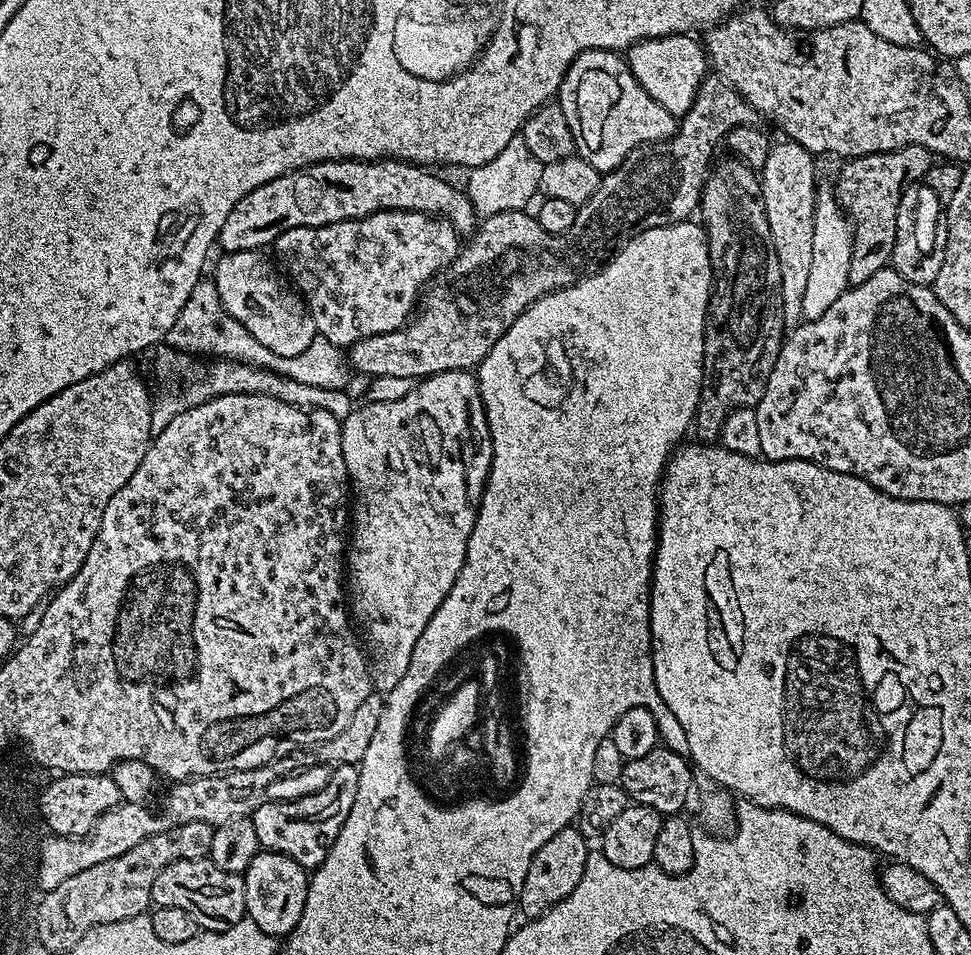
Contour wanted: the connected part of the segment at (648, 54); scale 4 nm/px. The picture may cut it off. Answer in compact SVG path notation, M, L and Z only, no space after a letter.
M692 34L679 36L659 36L649 40L639 40L626 50L626 59L634 78L648 91L650 98L662 106L671 116L677 118L687 114L694 98L698 94L698 86L704 77L709 75L708 54L703 43Z

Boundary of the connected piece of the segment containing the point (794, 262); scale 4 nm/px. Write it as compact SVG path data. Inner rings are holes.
M781 139L781 144L773 143L768 150L768 157L764 163L760 177L760 197L764 199L766 218L770 226L770 238L774 246L774 254L778 258L778 270L782 274L780 297L782 298L782 314L784 327L791 330L801 323L802 298L806 295L806 282L810 278L810 257L814 250L814 206L816 205L816 160L817 157L807 152L801 144L793 140Z

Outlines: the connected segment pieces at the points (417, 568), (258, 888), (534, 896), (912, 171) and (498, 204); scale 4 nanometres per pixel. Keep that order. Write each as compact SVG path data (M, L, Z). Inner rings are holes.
M468 370L425 376L419 382L413 383L410 394L406 394L406 398L398 398L398 402L377 404L368 402L364 405L365 408L357 407L342 421L342 454L346 458L350 492L355 500L350 508L350 535L346 540L346 596L350 601L351 615L357 621L368 620L368 640L372 643L372 652L370 648L372 686L377 693L387 694L390 690L394 690L394 686L398 686L402 674L406 674L406 666L410 666L410 654L414 654L414 642L422 638L422 630L426 630L430 618L434 618L434 610L442 606L446 594L450 594L462 570L470 530L476 521L476 509L480 506L480 499L488 481L488 471L492 465L492 439L488 429L488 419L482 406L480 385L477 377Z
M263 849L255 855L247 870L242 873L246 890L246 916L267 936L287 937L302 918L302 906L306 906L306 890L309 873L300 863L288 855Z
M569 826L558 830L538 854L530 862L530 870L526 870L526 878L522 882L522 890L518 908L525 912L525 917L543 916L555 904L560 904L572 894L574 886L582 882L582 874L586 870L586 862L590 859L588 852L589 841L581 834L579 827Z
M907 144L893 152L875 152L854 156L836 176L834 195L852 225L852 257L849 285L855 286L874 278L878 270L889 267L896 237L898 202L904 189L923 181L934 163L933 153L917 144Z
M516 135L488 164L471 169L466 191L479 217L521 211L539 193L543 164L526 147L523 135Z

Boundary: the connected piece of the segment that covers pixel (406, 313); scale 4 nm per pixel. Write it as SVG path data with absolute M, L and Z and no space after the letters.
M394 210L393 212L375 212L369 216L364 216L361 220L343 220L342 222L334 222L333 224L318 226L317 228L285 230L276 240L274 251L276 251L277 256L275 256L275 259L278 261L278 264L278 259L280 259L281 265L279 264L279 267L283 269L286 276L286 271L288 271L289 277L287 276L287 279L289 281L296 280L297 285L295 284L295 287L302 293L302 299L308 306L308 313L314 318L314 326L316 327L317 333L324 335L330 342L336 344L337 348L347 350L353 344L357 344L362 338L370 338L371 336L386 334L387 332L393 332L399 328L403 328L417 307L418 293L433 277L448 267L448 264L456 257L456 253L460 251L461 247L461 237L456 235L454 226L448 220L438 216L430 216L427 212L403 212L402 210Z

